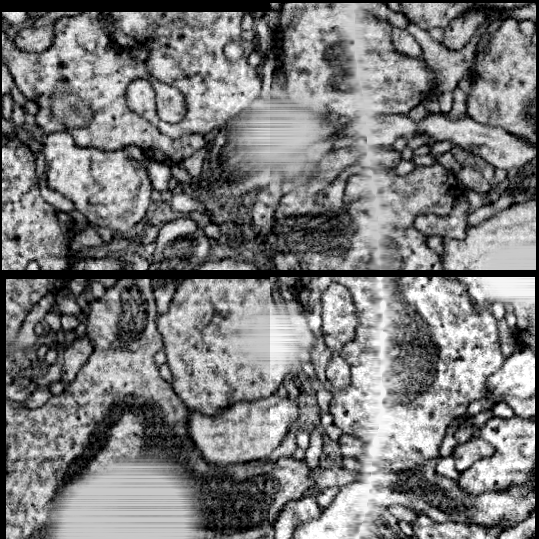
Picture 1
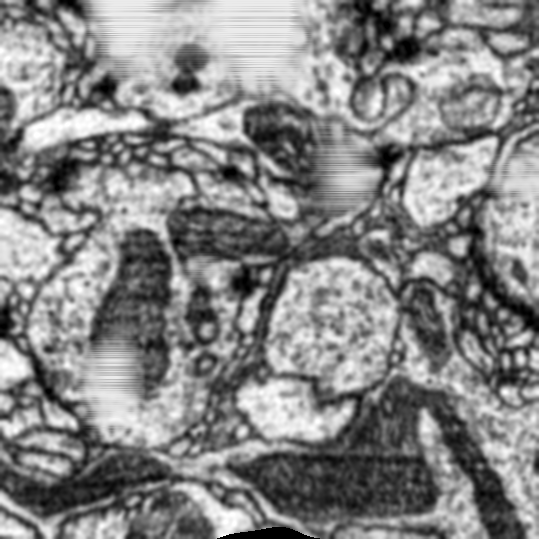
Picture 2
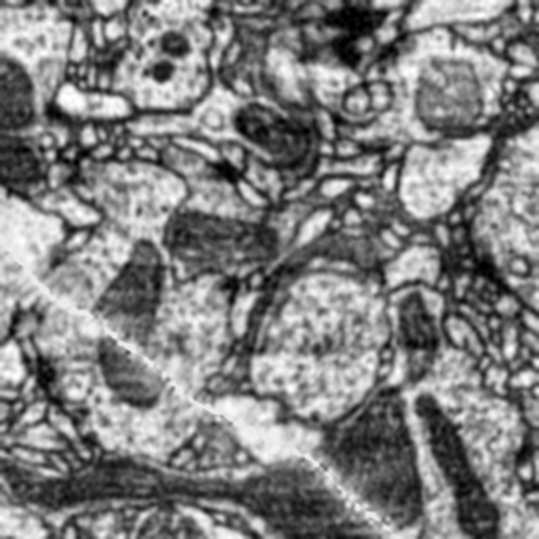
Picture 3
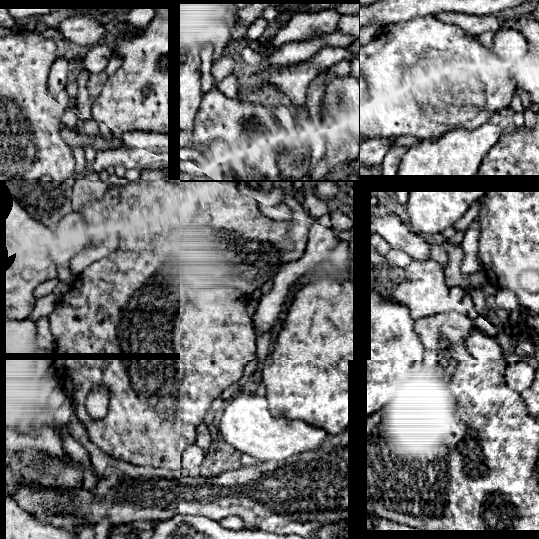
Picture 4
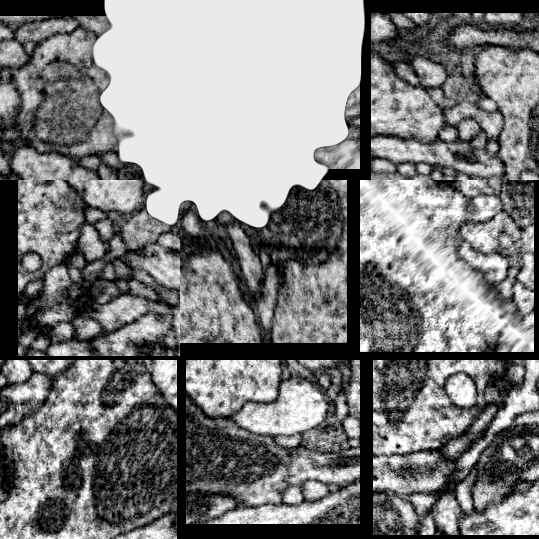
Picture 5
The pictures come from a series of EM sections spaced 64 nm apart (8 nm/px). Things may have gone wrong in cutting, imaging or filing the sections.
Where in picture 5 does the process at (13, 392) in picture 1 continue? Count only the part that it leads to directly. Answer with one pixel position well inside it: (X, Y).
(14, 369)

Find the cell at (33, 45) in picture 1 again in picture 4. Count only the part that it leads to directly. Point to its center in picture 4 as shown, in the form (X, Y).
(475, 26)

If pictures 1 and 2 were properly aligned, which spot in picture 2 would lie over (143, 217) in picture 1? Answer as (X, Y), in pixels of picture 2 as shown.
(406, 214)

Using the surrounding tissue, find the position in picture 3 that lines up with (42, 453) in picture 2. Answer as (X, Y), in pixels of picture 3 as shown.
(45, 450)

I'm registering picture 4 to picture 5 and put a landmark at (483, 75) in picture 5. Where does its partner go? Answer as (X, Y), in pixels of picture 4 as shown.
(51, 65)

